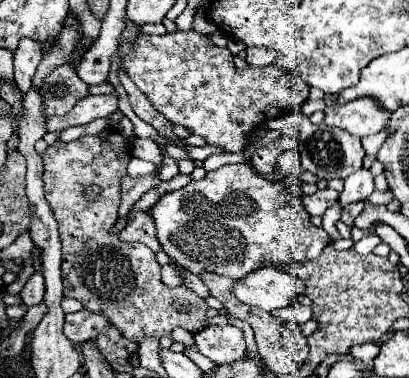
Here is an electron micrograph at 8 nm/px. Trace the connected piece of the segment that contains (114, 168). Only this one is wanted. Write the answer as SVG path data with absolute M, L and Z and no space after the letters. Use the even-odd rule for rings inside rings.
M102 131L100 135L88 135L70 143L56 142L42 155L46 199L60 225L64 295L108 317L110 323L134 343L140 343L146 335L160 339L172 333L174 327L198 333L206 327L206 301L186 287L170 289L162 285L160 265L150 247L142 243L122 243L116 235L110 235L118 219L120 177L126 175L130 157L128 143L118 131L109 135L108 131ZM92 183L102 187L100 199L94 203L82 195ZM178 303L188 303L188 311L180 311Z

